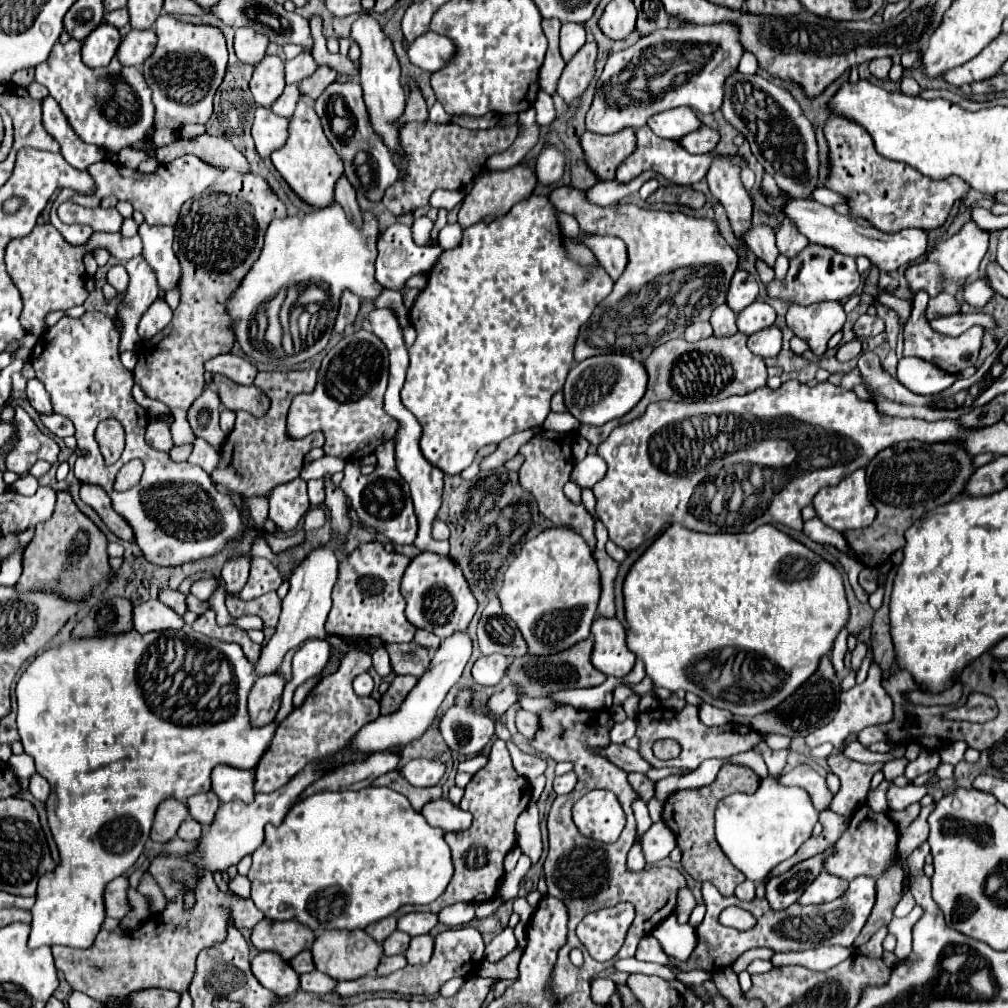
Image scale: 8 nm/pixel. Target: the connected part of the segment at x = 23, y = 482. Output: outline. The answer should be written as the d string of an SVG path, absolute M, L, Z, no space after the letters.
M25 474L25 476L21 476L21 478L19 478L19 480L13 484L13 488L15 488L19 494L31 496L31 494L35 494L35 492L37 492L39 482L37 482L37 478L35 478L35 476Z

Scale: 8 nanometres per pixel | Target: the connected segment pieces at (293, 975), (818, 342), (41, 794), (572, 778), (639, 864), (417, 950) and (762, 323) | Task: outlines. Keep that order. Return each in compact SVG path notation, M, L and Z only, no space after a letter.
M259 952L251 962L251 970L267 990L281 998L293 996L299 990L297 972L279 954Z
M821 302L811 306L791 304L787 310L787 326L809 344L809 348L821 356L827 348L827 340L845 324L845 310L841 302Z
M33 774L33 776L29 778L29 792L31 792L37 800L45 802L45 798L49 796L49 782L45 782L43 776Z
M567 772L567 774L555 778L553 790L555 790L555 794L569 794L575 788L575 782L577 782L577 776L573 772Z
M637 842L633 844L633 848L631 848L629 854L627 854L627 868L629 868L631 872L639 872L639 870L645 868L645 858L643 858L643 854L641 854L641 848L637 848Z
M429 934L411 938L411 944L405 952L407 964L427 964L433 954L433 938Z
M755 300L753 304L749 304L749 308L739 312L739 318L737 318L739 332L743 334L755 334L763 328L773 326L773 322L775 322L775 310L761 300Z

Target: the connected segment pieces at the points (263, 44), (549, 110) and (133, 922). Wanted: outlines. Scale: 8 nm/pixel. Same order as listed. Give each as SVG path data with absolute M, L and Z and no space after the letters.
M239 28L235 32L235 54L241 62L247 64L259 64L265 56L269 40L265 38L265 34L259 34L251 28Z
M539 90L533 108L537 110L537 122L539 122L541 126L549 126L551 120L555 118L553 98L551 98L551 94L547 94L547 92L543 92L543 90Z
M129 887L128 898L131 911L119 922L122 931L137 929L150 916L145 897L136 889Z

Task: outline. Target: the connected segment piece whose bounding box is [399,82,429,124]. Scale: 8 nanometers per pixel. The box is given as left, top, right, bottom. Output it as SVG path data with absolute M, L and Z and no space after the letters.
M415 82L409 84L409 96L407 96L407 108L403 112L403 118L399 118L399 124L407 124L407 122L425 122L427 120L427 106L425 100L419 92L419 88L415 86Z

